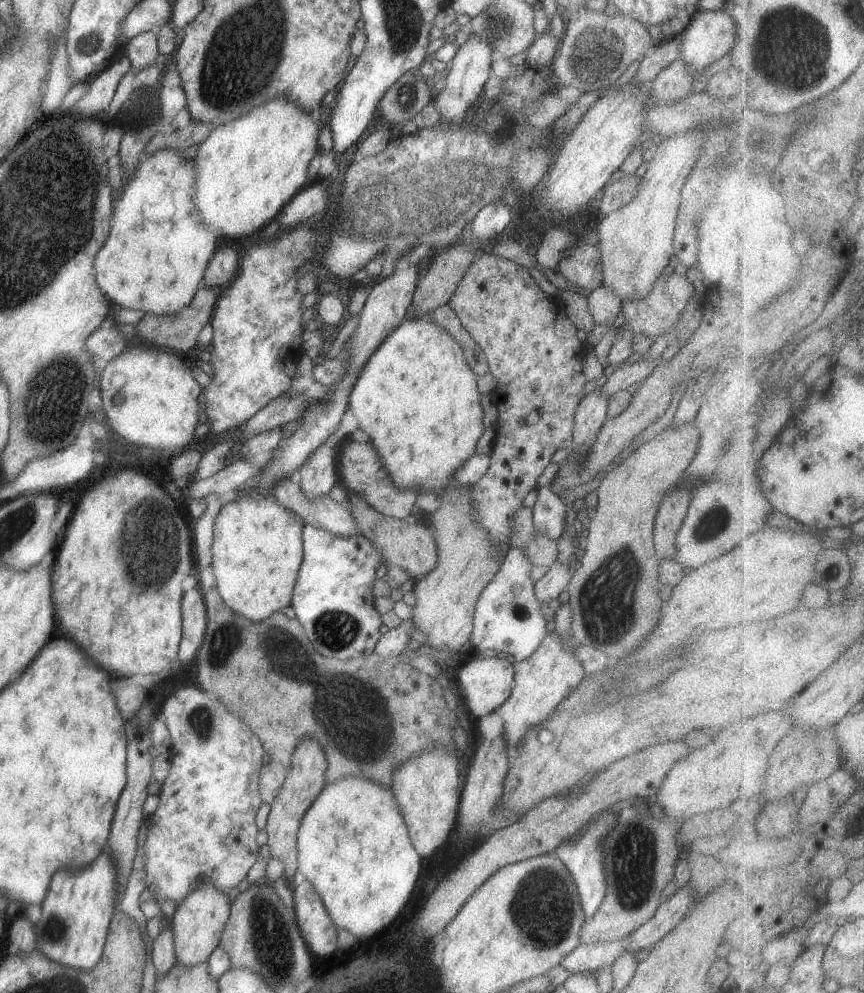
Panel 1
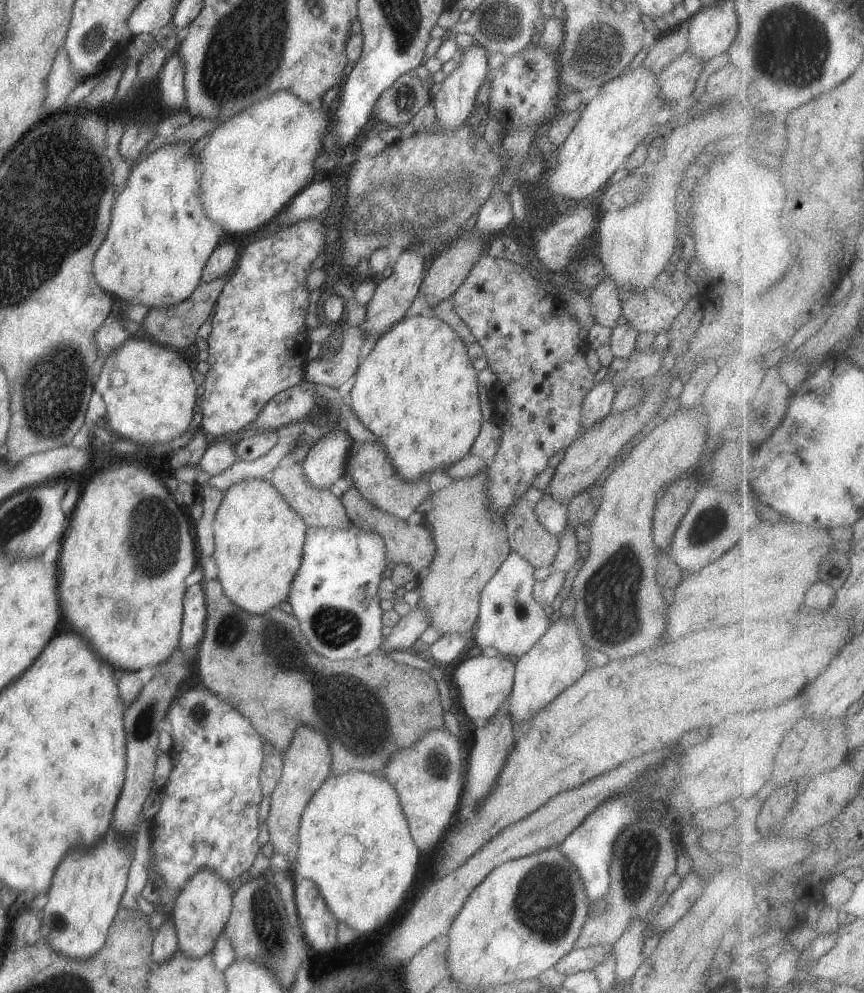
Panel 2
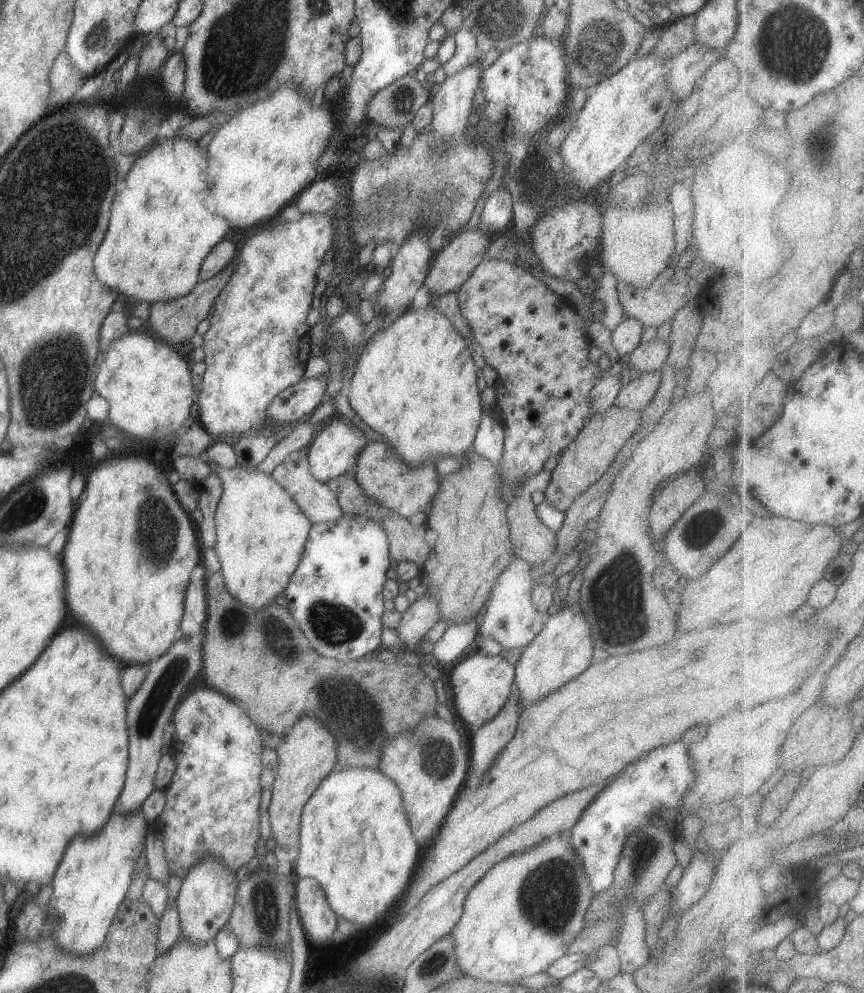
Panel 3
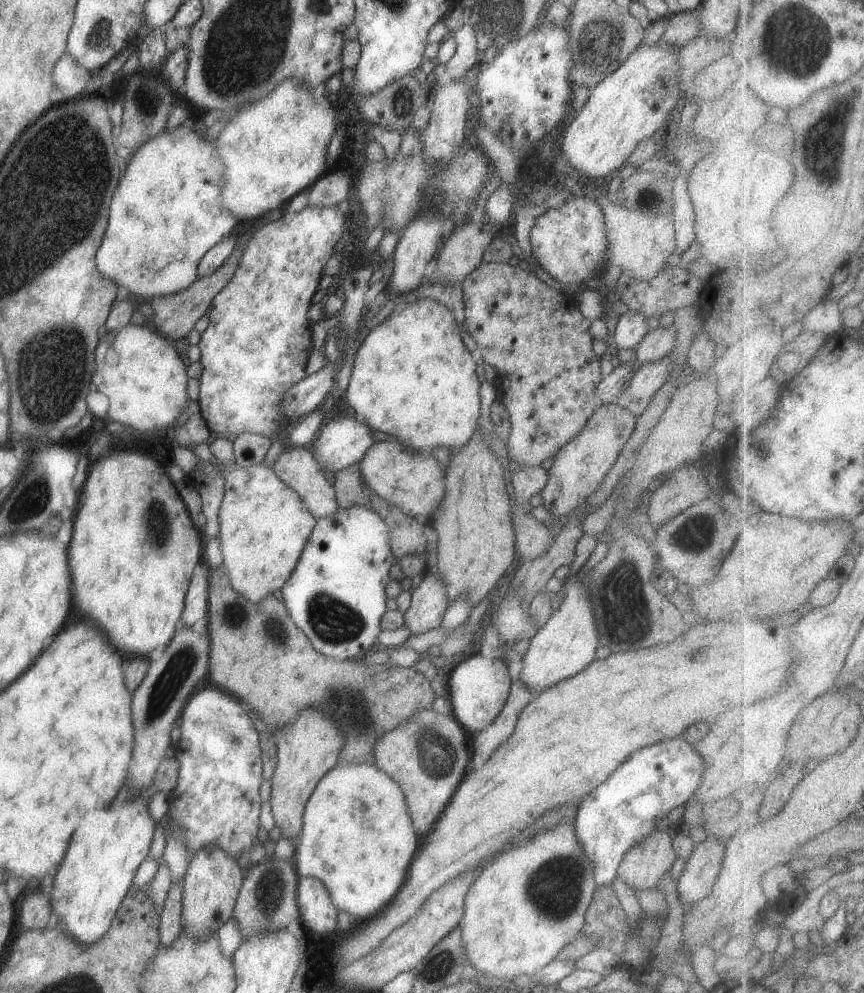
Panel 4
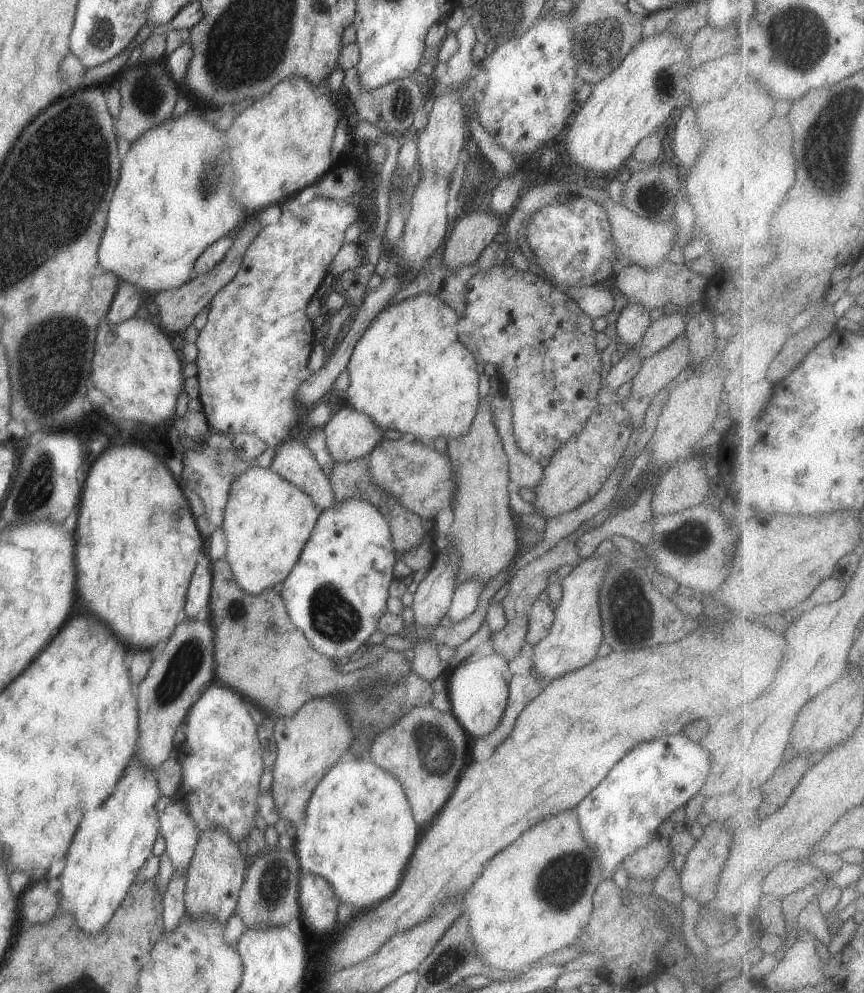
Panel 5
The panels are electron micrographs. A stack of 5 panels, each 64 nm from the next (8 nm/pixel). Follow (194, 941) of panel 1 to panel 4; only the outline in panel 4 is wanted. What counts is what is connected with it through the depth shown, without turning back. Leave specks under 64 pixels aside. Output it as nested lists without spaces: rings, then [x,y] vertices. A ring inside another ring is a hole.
[[[215,845],[206,846],[198,850],[197,854],[190,860],[185,878],[182,881],[181,904],[183,907],[183,929],[187,934],[195,935],[195,938],[204,935],[215,934],[233,916],[235,903],[243,884],[244,873],[240,869],[236,859],[227,856]]]

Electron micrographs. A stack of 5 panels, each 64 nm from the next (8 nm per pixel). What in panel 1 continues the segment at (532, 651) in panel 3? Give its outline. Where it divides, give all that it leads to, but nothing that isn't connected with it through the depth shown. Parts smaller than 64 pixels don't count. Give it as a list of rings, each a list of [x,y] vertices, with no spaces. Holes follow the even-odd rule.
[[[550,628],[550,632],[548,632],[544,641],[540,644],[536,653],[532,654],[531,658],[514,663],[515,678],[513,690],[511,691],[511,696],[500,706],[498,714],[502,718],[504,740],[506,740],[508,748],[515,749],[515,753],[524,741],[525,735],[533,727],[540,724],[544,718],[548,718],[552,714],[552,710],[556,710],[556,706],[559,706],[580,685],[580,682],[584,680],[584,668],[578,660],[571,656],[571,647],[568,647],[567,644]]]

